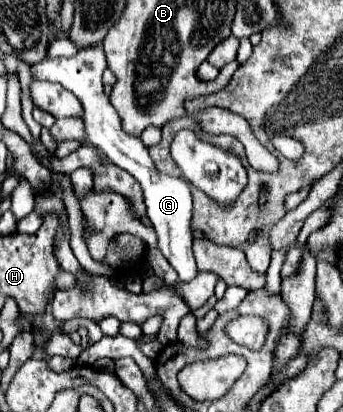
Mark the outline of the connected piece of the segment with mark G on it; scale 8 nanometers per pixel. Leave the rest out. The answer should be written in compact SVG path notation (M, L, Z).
M95 45L93 49L83 49L75 57L59 59L57 63L59 65L55 65L53 59L43 59L43 61L39 61L39 65L31 65L33 79L61 83L65 89L69 89L71 93L77 95L77 99L83 103L83 109L85 109L85 119L83 119L85 121L85 143L91 143L97 149L101 149L113 165L129 171L141 183L145 205L147 205L147 217L151 221L153 231L157 233L157 247L165 255L165 259L175 267L175 271L179 273L179 281L189 283L191 279L195 279L195 275L199 271L197 271L195 257L191 251L191 243L193 243L191 193L189 193L187 181L157 171L153 165L153 159L149 155L149 149L143 145L143 141L139 137L129 137L121 129L121 121L119 121L113 105L109 103L109 99L103 93L101 75L107 69L107 61L105 61L105 53L103 53L101 45Z

